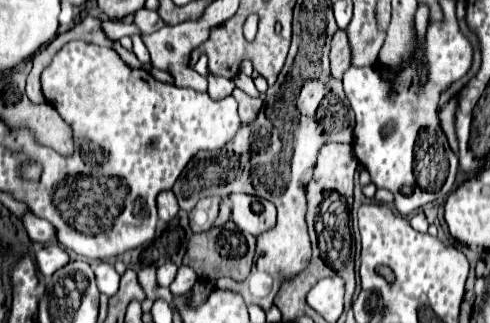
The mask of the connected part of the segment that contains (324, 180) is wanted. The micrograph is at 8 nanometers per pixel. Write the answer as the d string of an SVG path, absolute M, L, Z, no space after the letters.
M324 143L324 147L318 153L318 163L312 175L312 181L306 185L306 197L308 197L308 213L306 223L308 231L314 235L314 219L318 215L318 207L322 203L324 191L338 191L348 201L352 197L352 179L354 171L358 167L358 161L352 153L350 145L344 143Z

